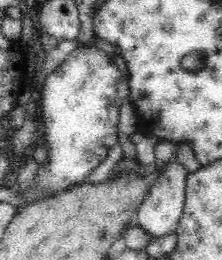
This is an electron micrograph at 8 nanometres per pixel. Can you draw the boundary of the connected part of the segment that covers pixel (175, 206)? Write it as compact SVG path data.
M175 160L165 163L147 198L140 204L134 225L152 239L176 232L184 205L184 178L187 173Z

